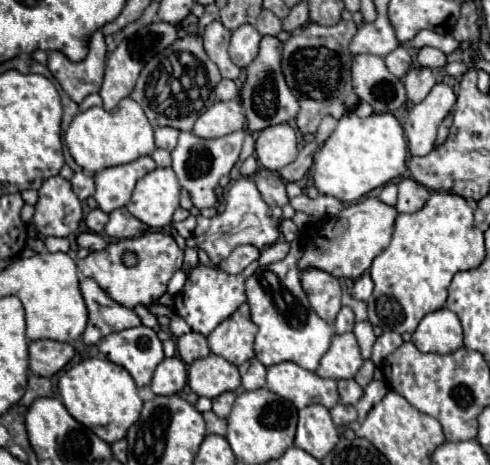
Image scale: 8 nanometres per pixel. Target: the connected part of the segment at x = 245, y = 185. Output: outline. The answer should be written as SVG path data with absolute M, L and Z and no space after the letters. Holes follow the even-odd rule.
M240 177L238 181L232 181L228 185L228 199L226 199L226 209L222 215L206 219L202 215L198 215L198 227L194 231L194 237L198 241L198 247L206 251L206 255L210 257L212 265L218 265L220 261L224 261L232 249L236 249L238 245L246 245L252 243L258 249L268 247L272 243L276 243L278 239L278 227L276 221L270 213L270 207L264 205L254 181L250 177ZM252 217L258 217L258 227L252 227Z

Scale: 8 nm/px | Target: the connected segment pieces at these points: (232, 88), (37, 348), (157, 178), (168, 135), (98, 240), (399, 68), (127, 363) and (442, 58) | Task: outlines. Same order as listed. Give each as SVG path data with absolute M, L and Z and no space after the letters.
M222 79L216 87L216 99L218 101L230 101L236 95L236 85L230 79Z
M32 341L30 349L30 369L34 375L52 377L74 357L74 347L60 341Z
M156 167L144 175L134 189L126 209L152 229L172 225L172 215L180 207L180 183L170 167Z
M156 127L156 129L154 129L156 147L166 149L166 151L172 151L172 149L176 147L178 135L180 135L180 131L178 131L178 129L172 129L172 127Z
M82 233L78 237L78 245L88 247L92 251L100 251L100 249L104 249L104 245L108 245L108 241L106 241L106 237L102 237L98 233Z
M398 45L392 53L388 53L384 57L384 61L386 61L388 71L394 73L396 77L402 77L410 69L410 55L408 55L408 51L406 51L404 45Z
M144 325L110 333L100 341L98 349L106 359L124 367L138 387L150 385L156 365L164 359L162 341Z
M422 47L418 53L418 63L428 69L440 69L446 65L446 55L436 47Z

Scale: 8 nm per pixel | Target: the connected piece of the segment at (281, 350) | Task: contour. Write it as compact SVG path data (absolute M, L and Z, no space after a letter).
M292 241L286 259L266 267L258 267L258 271L246 281L246 297L252 313L252 323L258 325L254 345L256 359L266 367L292 361L308 371L314 371L332 341L330 325L316 315L300 285L300 271L296 267L300 255L302 247L298 245L298 241Z

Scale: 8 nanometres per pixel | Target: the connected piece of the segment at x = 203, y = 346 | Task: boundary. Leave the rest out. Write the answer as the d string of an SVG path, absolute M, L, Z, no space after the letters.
M184 333L182 337L178 337L176 341L176 349L178 349L178 357L184 361L184 363L194 363L196 359L202 359L202 357L208 357L210 353L210 347L208 347L208 341L204 335L200 333Z

